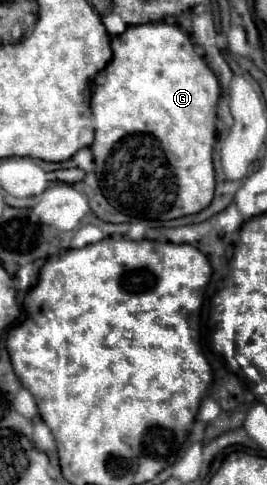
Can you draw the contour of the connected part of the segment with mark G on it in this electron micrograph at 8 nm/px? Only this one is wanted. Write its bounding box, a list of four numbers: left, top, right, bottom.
[91,22,219,220]

